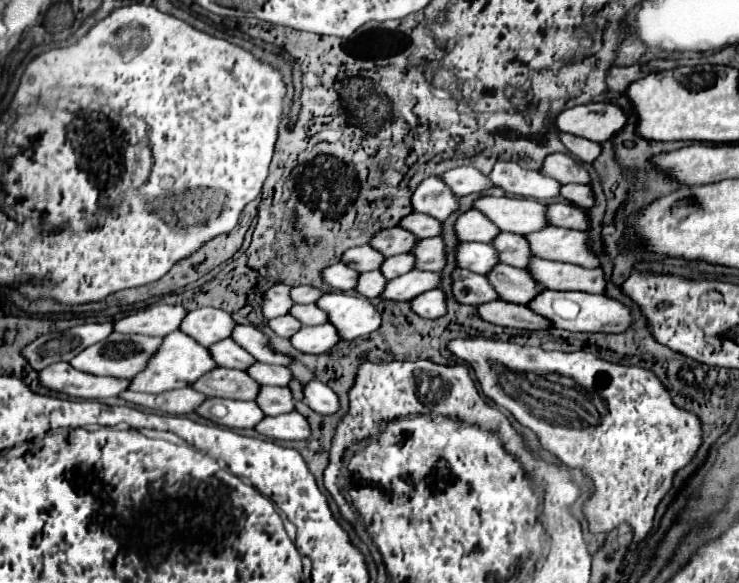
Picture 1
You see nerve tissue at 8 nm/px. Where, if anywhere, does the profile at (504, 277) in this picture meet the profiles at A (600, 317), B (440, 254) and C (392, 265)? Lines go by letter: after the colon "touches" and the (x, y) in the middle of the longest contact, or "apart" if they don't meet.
A: touches (535, 296)
B: apart
C: apart

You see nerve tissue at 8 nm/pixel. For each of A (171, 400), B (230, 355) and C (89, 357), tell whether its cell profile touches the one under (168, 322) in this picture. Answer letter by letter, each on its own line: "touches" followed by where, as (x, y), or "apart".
A: apart
B: apart
C: touches (138, 334)

